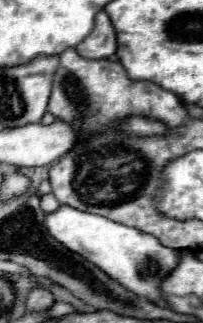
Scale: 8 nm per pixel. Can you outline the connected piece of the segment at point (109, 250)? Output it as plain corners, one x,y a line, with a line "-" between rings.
59,206
57,212
45,216
45,226
49,234
59,240
65,248
81,254
97,268
105,270
113,280
123,284
137,296
145,296
151,302
161,302
159,282
177,266
181,252
173,248
165,248
155,236
143,234
137,228
123,226
109,218
101,218
97,214
81,212
71,206

